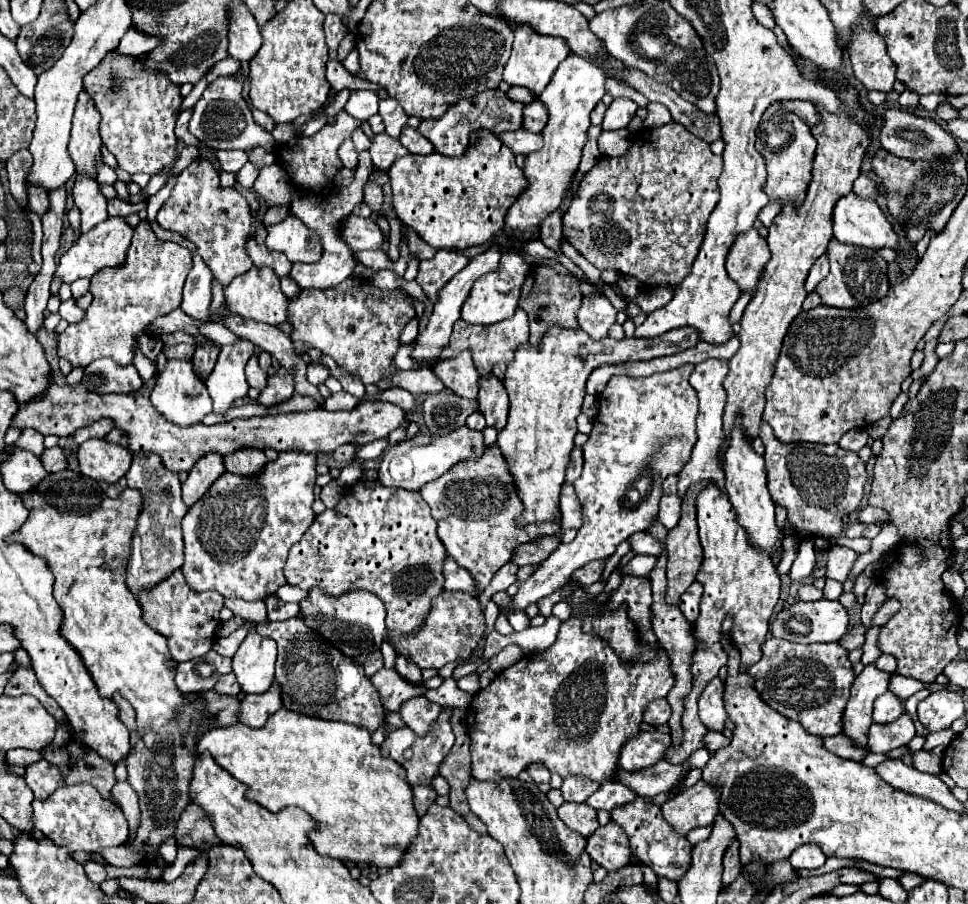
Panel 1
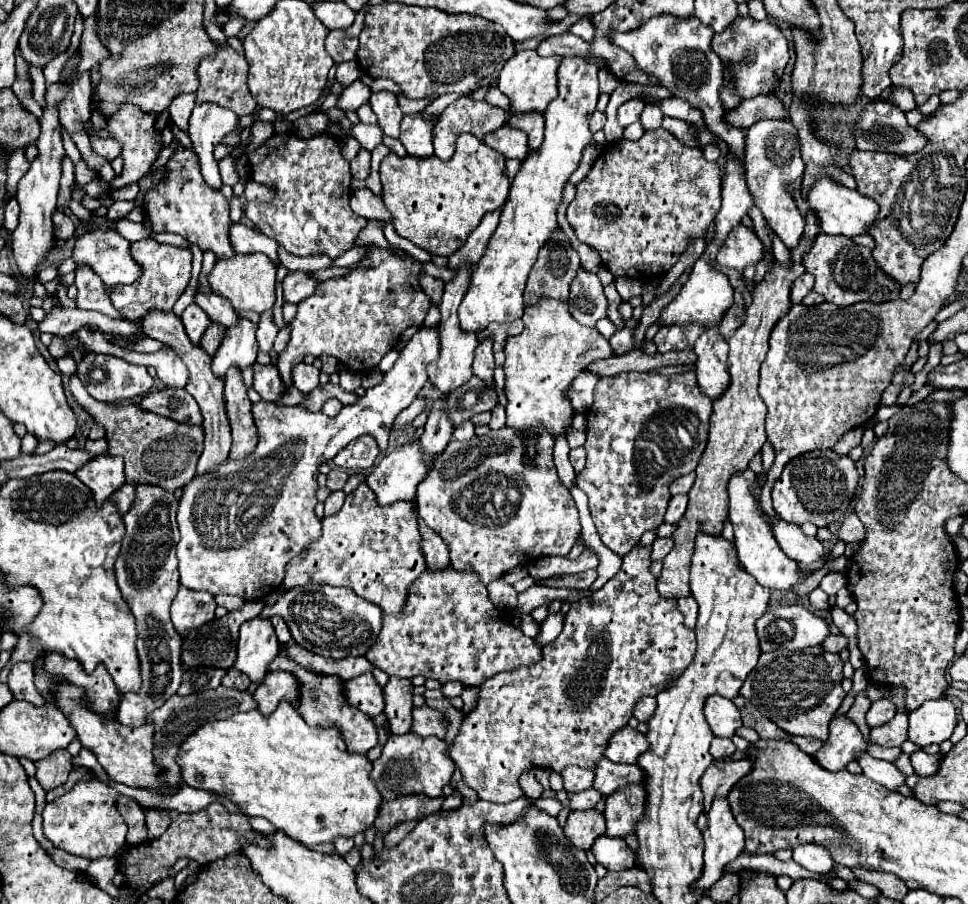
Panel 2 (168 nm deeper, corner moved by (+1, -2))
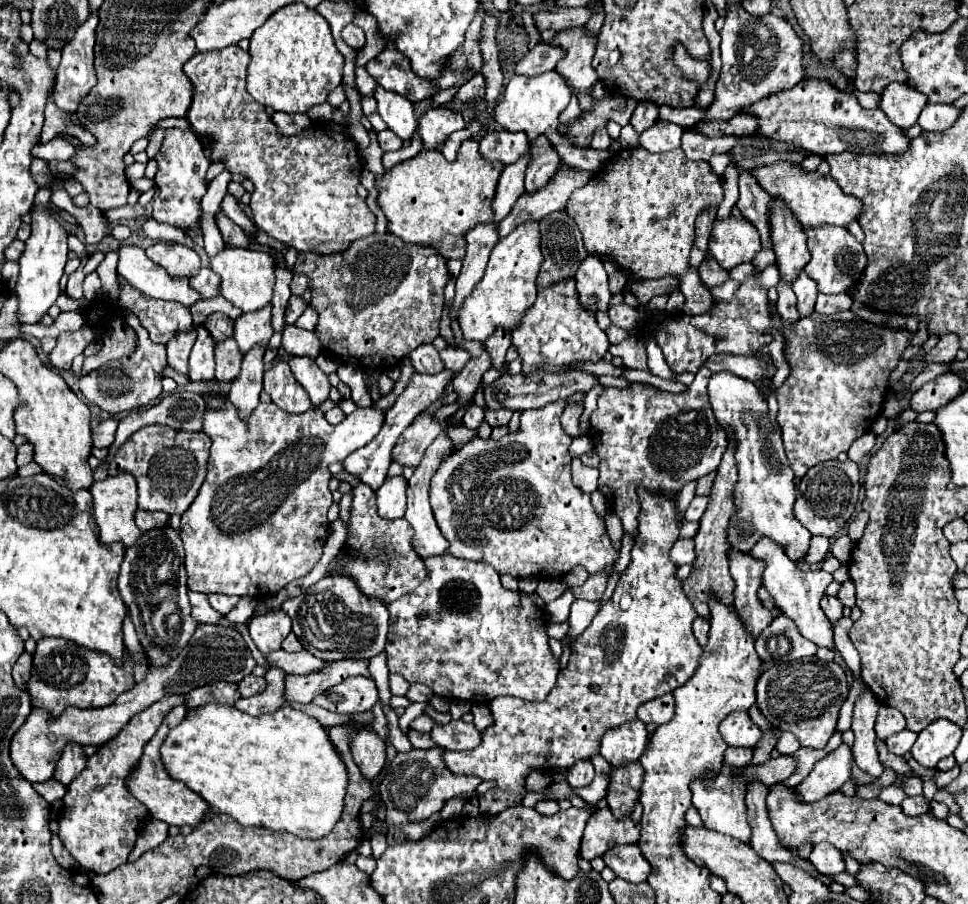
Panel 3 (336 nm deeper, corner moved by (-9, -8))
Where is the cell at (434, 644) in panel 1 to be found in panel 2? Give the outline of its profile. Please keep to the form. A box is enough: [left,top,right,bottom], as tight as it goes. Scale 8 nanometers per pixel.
[365,568,543,686]

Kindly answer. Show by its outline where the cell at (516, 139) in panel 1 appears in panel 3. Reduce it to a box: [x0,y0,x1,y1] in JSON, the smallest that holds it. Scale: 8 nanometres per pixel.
[479,132,531,164]

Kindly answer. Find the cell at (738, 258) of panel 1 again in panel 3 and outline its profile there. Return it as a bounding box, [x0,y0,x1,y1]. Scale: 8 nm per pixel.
[709,216,761,270]

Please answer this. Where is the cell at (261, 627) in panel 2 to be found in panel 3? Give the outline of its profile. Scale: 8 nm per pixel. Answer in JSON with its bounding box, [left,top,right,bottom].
[249,610,291,656]

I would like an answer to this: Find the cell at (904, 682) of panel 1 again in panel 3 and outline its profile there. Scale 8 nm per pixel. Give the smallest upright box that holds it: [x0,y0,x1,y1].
[885,730,917,756]

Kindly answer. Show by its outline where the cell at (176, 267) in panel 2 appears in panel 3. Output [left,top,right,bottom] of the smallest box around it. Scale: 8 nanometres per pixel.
[147,244,201,278]

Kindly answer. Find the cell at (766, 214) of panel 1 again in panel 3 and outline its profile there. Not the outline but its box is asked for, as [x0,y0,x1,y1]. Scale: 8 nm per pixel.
[793,270,817,316]

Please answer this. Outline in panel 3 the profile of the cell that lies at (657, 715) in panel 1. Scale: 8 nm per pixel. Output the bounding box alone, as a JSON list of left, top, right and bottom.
[637,694,675,724]

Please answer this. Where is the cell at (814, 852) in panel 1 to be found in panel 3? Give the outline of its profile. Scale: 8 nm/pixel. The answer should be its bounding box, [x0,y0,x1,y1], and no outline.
[809,842,845,876]

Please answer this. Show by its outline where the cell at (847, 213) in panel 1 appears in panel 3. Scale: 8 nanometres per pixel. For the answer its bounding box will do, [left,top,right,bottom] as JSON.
[753,162,863,228]

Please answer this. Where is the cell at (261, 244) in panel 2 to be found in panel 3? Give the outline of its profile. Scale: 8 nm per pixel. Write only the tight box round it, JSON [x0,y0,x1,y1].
[217,212,253,248]

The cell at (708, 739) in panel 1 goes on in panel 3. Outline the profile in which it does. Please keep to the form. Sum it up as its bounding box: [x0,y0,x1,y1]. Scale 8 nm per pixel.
[723,748,753,768]

